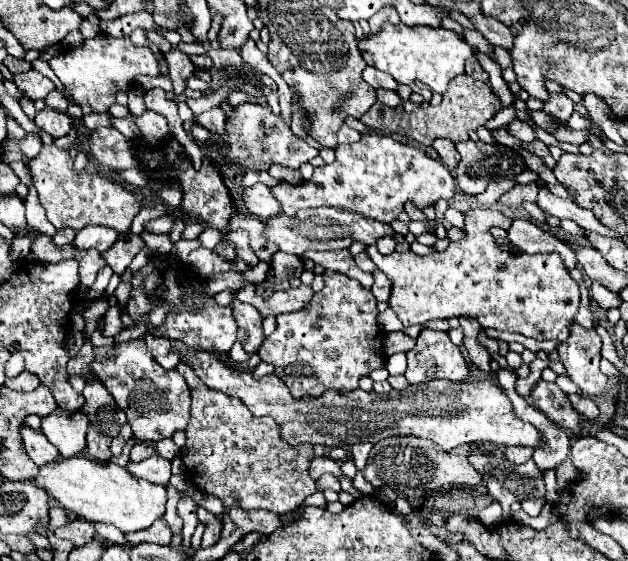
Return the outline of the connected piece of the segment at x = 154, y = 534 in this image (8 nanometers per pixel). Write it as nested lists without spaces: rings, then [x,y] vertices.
[[[156,523],[156,527],[152,527],[152,531],[140,531],[140,533],[130,533],[128,539],[132,543],[138,543],[138,541],[156,541],[160,545],[168,545],[170,539],[172,539],[172,533],[170,529],[164,525],[164,523]]]

